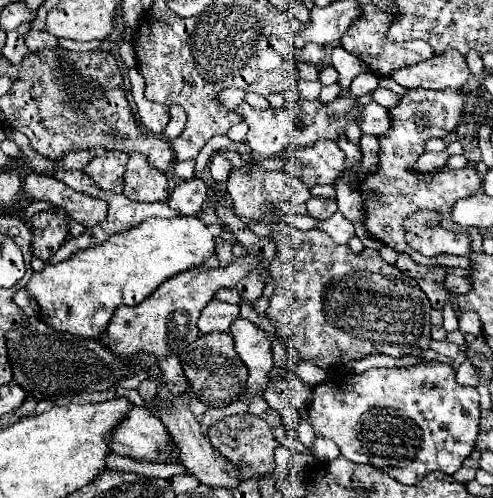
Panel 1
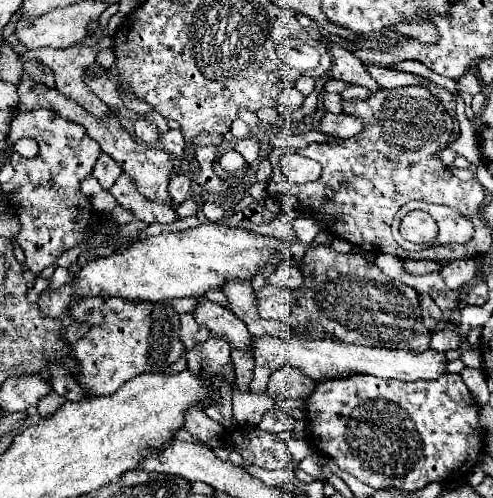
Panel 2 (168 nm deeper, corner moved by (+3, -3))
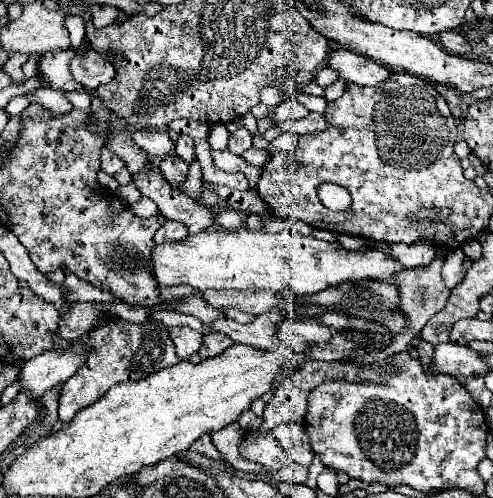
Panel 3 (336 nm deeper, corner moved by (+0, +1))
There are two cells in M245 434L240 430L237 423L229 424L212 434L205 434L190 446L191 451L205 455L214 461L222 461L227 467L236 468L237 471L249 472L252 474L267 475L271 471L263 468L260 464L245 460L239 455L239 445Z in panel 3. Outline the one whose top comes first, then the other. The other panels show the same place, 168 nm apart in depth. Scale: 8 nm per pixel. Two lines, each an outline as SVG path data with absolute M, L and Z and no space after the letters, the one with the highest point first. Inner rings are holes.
M237 423L229 424L225 428L212 432L210 436L227 467L252 474L267 475L271 472L269 469L260 466L260 464L245 460L245 458L239 455L239 445L245 434L240 430Z
M210 434L201 436L199 440L195 441L194 444L190 446L190 450L205 455L211 460L223 462L223 458L220 456L219 451L217 451L215 444L213 444Z

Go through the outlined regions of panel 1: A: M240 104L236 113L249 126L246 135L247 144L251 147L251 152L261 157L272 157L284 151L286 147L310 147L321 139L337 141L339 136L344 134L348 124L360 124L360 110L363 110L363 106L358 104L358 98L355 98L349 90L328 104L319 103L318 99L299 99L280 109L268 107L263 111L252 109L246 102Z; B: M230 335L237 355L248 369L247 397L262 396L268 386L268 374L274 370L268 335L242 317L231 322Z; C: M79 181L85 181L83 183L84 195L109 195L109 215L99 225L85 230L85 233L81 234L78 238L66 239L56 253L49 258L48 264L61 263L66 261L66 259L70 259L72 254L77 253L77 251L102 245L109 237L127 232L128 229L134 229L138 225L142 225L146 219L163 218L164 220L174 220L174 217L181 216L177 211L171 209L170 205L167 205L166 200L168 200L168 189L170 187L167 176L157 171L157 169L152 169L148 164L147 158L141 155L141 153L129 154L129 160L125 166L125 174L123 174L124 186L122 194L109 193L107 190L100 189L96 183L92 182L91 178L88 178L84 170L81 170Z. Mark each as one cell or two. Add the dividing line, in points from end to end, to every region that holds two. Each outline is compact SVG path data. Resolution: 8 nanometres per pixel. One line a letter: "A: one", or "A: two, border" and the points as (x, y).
A: one
B: one
C: two, border (122, 195), (141, 202), (165, 201)

